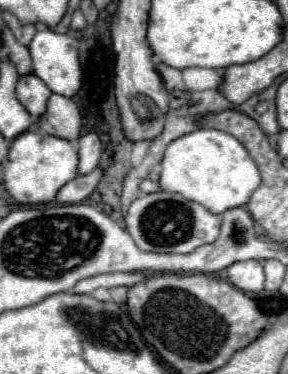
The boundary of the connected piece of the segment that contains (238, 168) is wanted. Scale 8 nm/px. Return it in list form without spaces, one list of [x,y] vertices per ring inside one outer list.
[[[200,128],[174,140],[162,160],[160,186],[164,192],[178,192],[186,200],[200,202],[214,214],[244,206],[260,186],[260,172],[246,148],[230,134],[214,128]]]

